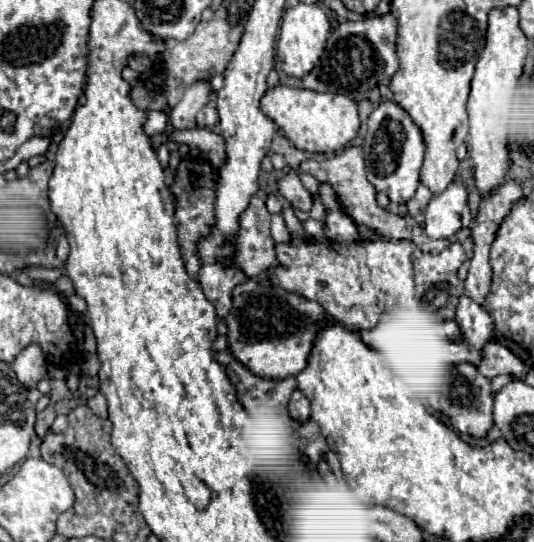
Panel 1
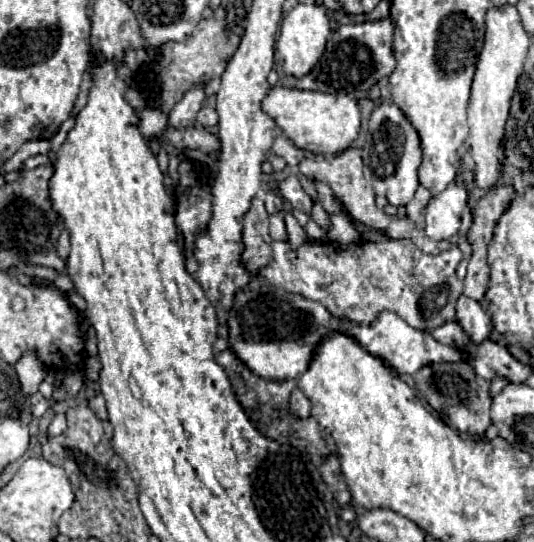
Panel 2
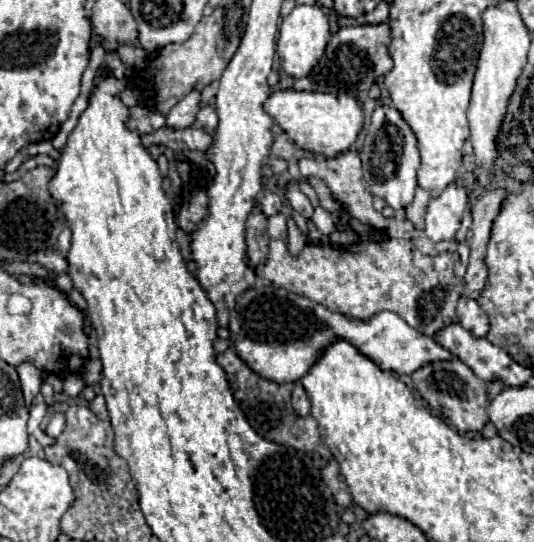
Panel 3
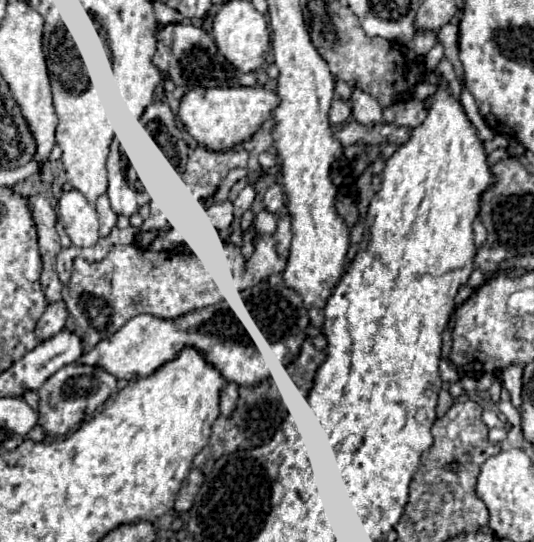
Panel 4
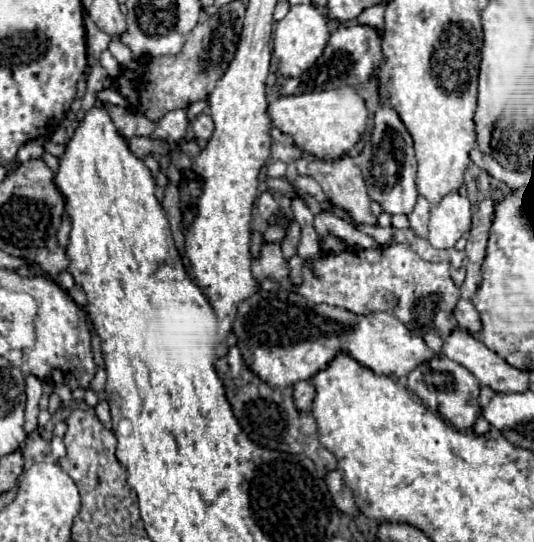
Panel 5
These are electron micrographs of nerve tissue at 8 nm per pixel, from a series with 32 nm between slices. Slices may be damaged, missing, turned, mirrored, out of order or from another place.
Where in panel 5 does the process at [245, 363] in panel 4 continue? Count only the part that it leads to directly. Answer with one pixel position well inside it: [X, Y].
[286, 340]

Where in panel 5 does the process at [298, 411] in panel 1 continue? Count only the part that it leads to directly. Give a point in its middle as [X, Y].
[305, 394]

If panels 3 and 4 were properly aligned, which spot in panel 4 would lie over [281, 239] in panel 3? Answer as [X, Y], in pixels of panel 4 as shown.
[261, 234]

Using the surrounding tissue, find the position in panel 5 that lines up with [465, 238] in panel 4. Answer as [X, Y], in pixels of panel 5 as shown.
[75, 241]

